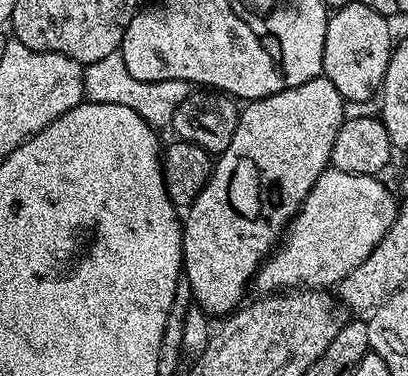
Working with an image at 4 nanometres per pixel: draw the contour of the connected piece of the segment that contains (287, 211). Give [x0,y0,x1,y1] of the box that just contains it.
[183,75,345,315]

